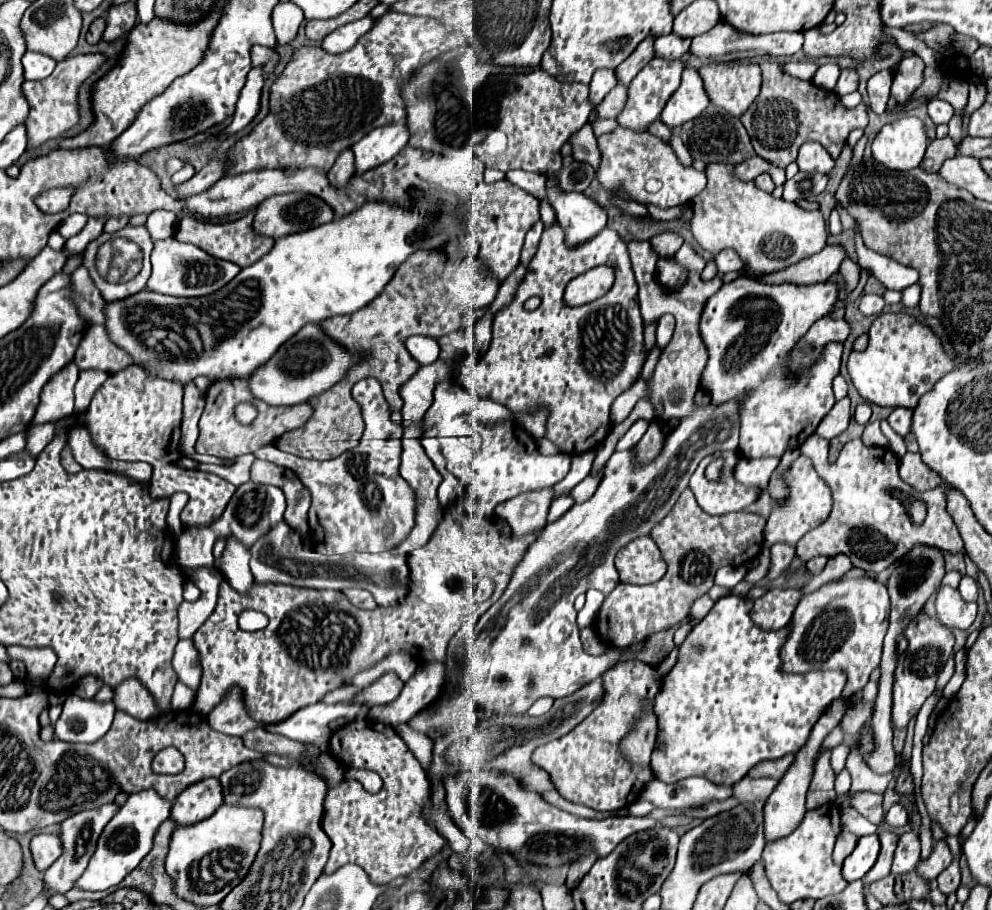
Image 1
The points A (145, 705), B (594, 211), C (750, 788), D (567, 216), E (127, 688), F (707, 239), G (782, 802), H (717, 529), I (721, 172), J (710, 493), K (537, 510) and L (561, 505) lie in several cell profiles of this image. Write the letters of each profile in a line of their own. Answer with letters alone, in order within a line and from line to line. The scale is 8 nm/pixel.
A E
B D
C
F I
G
H
J
K
L

